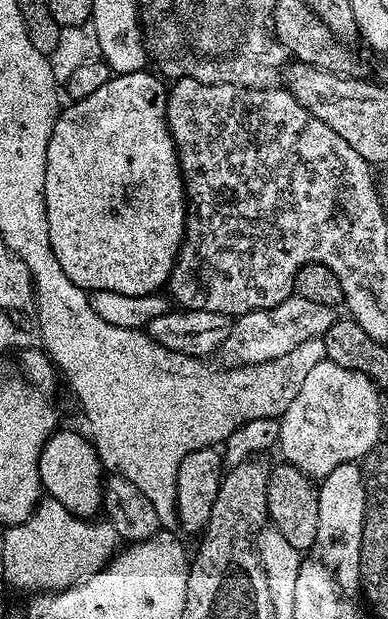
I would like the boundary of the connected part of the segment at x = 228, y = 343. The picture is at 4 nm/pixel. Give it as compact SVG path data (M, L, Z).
M290 294L283 302L270 308L244 312L233 320L233 328L227 334L219 356L225 362L260 362L274 360L283 354L291 354L295 346L308 340L324 337L327 329L339 319L338 313L323 302L310 302L307 298Z

